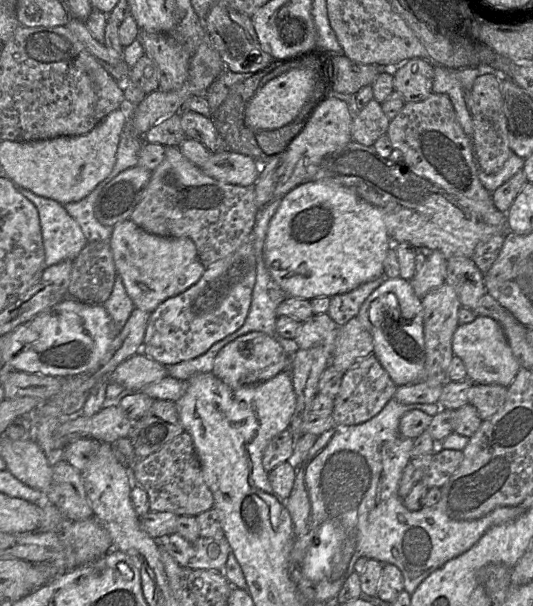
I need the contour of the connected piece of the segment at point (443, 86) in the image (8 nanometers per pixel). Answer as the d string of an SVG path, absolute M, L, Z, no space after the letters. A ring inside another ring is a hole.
M434 65L434 80L432 86L432 92L436 94L446 94L454 107L458 123L462 127L465 134L471 138L473 135L472 117L467 109L465 103L466 93L471 93L473 83L479 76L496 73L494 69L488 65L478 65L474 67L465 67L462 69L448 69L442 65Z

